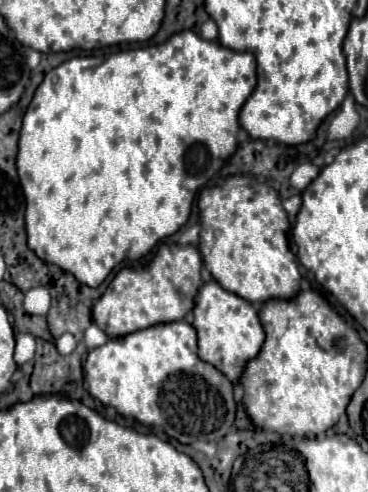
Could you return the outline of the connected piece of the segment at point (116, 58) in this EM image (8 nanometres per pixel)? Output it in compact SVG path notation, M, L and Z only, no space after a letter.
M185 29L171 35L161 45L149 45L139 49L127 49L111 53L105 59L95 59L91 55L71 57L59 67L51 69L41 85L35 89L35 95L23 115L23 125L19 133L19 153L17 153L17 173L21 179L21 189L25 195L25 227L27 227L27 245L35 251L37 257L49 261L63 271L75 275L79 283L89 287L99 287L105 277L125 259L139 259L147 255L163 237L173 235L181 225L187 223L193 199L197 191L207 185L211 177L221 169L223 161L231 157L237 149L237 131L239 131L239 111L247 97L253 93L257 83L255 59L251 53L235 53L233 49L221 47L215 41L201 39L197 33Z

